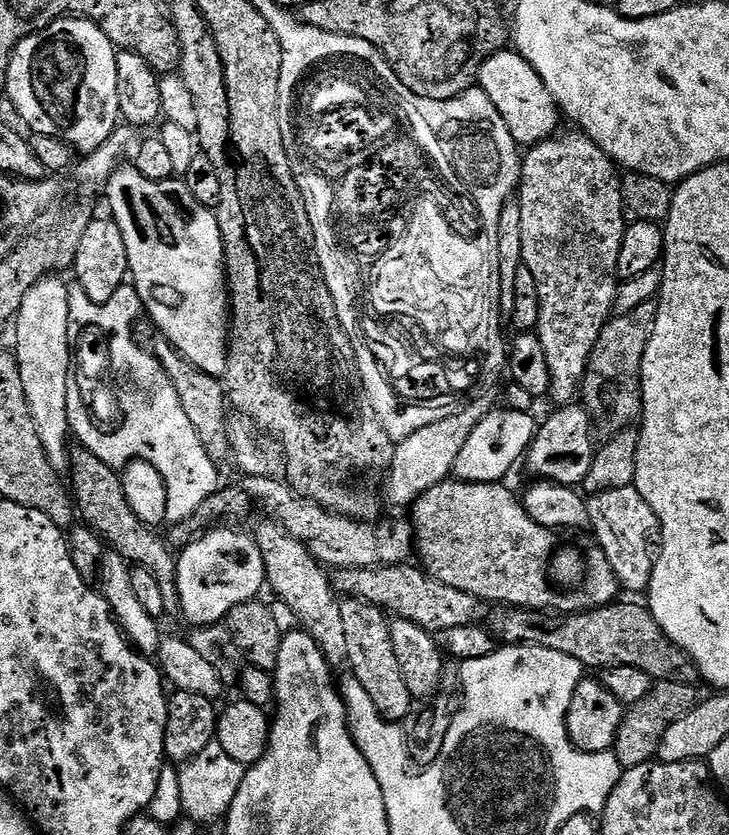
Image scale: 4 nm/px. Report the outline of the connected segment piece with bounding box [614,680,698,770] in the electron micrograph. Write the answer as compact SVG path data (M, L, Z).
M661 680L653 683L650 694L642 698L642 702L631 705L624 713L624 721L616 735L614 751L621 769L627 770L634 766L649 763L656 756L658 746L662 742L662 734L682 718L698 703L697 689L691 684L682 682L666 682Z

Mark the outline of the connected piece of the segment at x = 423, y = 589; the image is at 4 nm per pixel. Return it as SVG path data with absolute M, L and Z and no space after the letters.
M386 564L378 568L338 568L331 573L332 587L341 597L365 600L378 606L389 617L409 620L433 634L445 634L458 626L470 626L484 619L485 601L474 594L454 590L446 582L438 582L423 567L407 564Z

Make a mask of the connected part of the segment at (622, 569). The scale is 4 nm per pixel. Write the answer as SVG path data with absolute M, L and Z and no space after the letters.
M635 486L595 493L588 500L588 522L591 531L596 531L594 539L606 554L621 589L645 593L655 564L653 551L650 552L650 540L657 537L660 522L642 494L638 494Z

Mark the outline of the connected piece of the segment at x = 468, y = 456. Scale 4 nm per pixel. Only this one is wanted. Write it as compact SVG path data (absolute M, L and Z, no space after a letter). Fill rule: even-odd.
M493 410L482 422L478 422L474 434L470 434L466 446L462 446L462 454L458 454L458 462L454 473L455 479L466 482L486 482L495 484L505 479L504 475L525 459L528 447L536 437L538 420L527 412Z

